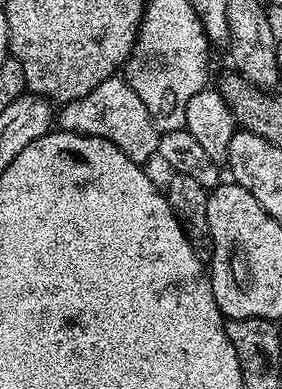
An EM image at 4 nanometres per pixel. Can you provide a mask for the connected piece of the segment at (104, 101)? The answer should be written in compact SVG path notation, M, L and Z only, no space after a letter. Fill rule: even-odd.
M122 76L105 79L97 87L93 87L89 95L68 101L60 109L63 110L60 113L58 110L57 125L64 133L105 139L113 143L113 147L125 151L129 159L140 163L147 163L151 156L154 158L158 154L161 130L149 115L145 103L141 103L137 91L133 91L133 87Z

